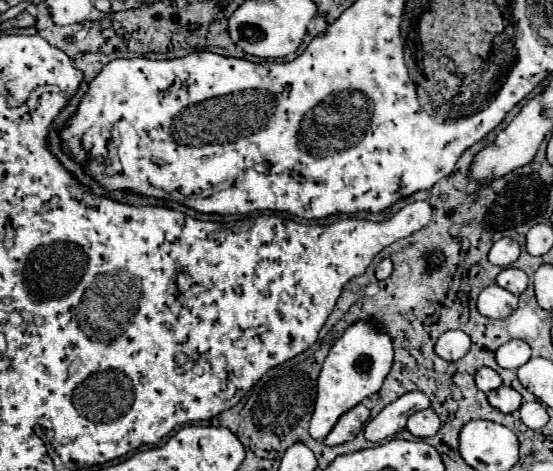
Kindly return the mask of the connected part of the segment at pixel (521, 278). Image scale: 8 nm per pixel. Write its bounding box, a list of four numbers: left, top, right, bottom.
[497,268,527,296]

